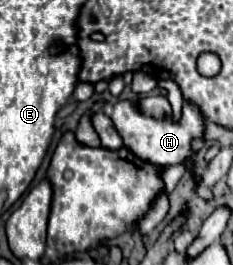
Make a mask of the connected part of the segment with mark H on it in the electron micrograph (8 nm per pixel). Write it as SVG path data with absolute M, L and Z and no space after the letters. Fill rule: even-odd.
M117 101L113 105L113 113L111 113L111 121L117 129L117 133L121 135L123 143L127 149L131 149L139 159L149 161L149 163L159 163L159 165L179 165L185 163L187 169L193 173L195 179L195 191L201 193L201 198L211 200L213 195L209 187L201 185L201 177L197 173L195 167L195 151L191 147L193 139L205 139L205 115L199 111L197 105L185 101L183 103L183 111L179 121L173 119L151 119L147 115L143 115L133 103L129 101Z

